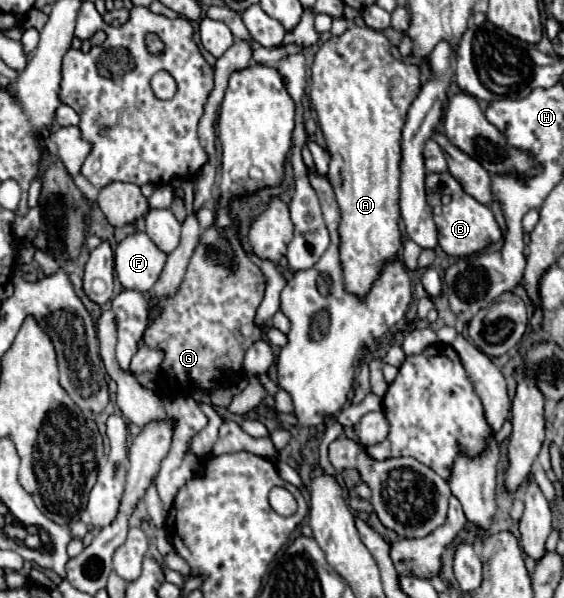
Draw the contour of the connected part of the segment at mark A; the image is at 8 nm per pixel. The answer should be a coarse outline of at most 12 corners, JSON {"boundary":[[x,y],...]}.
{"boundary":[[351,25],[311,67],[347,291],[401,247],[421,69]]}

